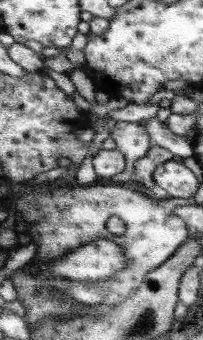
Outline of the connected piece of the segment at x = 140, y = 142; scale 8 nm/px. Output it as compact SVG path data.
M117 121L110 137L117 145L116 150L126 154L126 171L118 173L116 177L102 178L100 182L132 184L132 179L135 179L137 174L138 161L150 154L154 147L148 126L145 121Z

